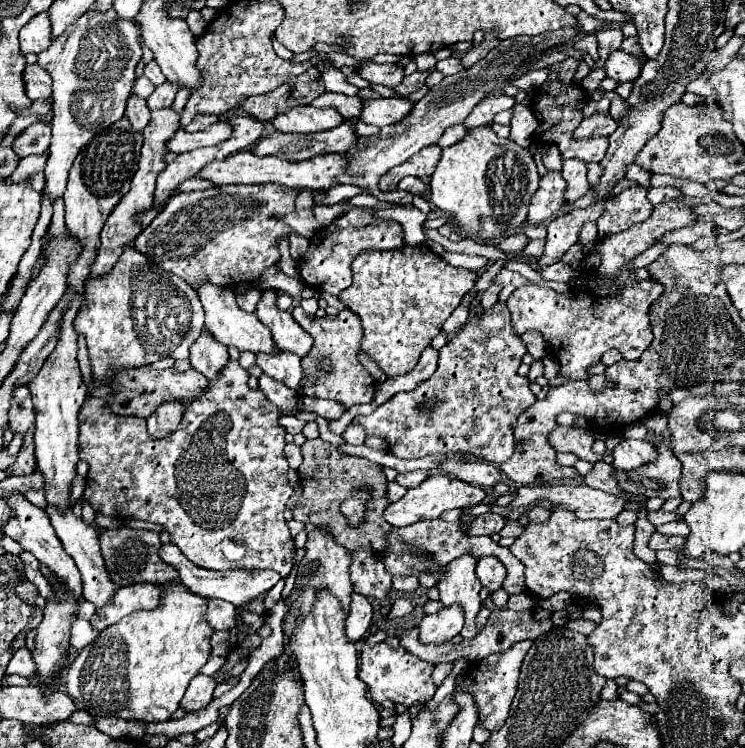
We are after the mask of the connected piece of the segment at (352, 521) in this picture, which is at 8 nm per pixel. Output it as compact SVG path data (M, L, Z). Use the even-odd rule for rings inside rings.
M355 489L349 497L345 497L345 501L341 503L341 513L345 515L345 521L349 527L357 527L365 521L365 511L367 511L367 503L369 503L371 491L367 489Z

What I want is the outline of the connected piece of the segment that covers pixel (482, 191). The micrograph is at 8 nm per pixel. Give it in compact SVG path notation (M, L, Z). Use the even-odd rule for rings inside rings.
M481 125L469 129L467 137L457 141L457 145L445 147L441 151L441 159L435 167L435 173L431 175L431 195L429 203L431 207L441 209L447 215L455 215L453 225L465 235L473 237L475 241L487 241L503 231L519 231L527 223L527 205L537 191L539 185L539 175L537 175L537 165L531 153L511 139L499 139L493 131L491 125Z

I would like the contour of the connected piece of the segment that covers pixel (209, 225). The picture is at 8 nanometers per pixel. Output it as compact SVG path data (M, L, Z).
M277 183L225 185L173 195L165 205L165 209L153 219L153 223L137 235L135 249L149 255L151 261L161 265L165 271L187 281L193 289L197 289L203 283L215 283L223 287L233 287L239 283L255 283L267 267L279 261L277 243L281 239L289 239L291 235L291 229L279 219L295 211L297 195L299 195L297 189L289 189Z

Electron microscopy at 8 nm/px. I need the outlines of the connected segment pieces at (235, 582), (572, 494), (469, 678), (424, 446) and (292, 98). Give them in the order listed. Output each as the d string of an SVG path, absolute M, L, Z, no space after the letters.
M167 543L161 547L161 557L165 559L167 565L173 565L173 569L177 569L179 573L179 581L189 587L195 595L201 595L201 597L213 597L213 599L223 599L223 601L229 601L233 603L235 607L241 605L241 603L247 603L251 601L253 597L259 597L261 593L269 591L279 579L281 575L279 573L273 573L273 571L261 571L261 569L255 569L255 571L209 571L209 569L201 569L197 565L193 565L173 543Z
M525 485L517 489L517 497L507 509L531 507L537 501L567 505L579 519L615 519L625 509L625 499L609 495L587 485Z
M519 641L517 645L513 645L511 649L507 649L503 653L493 653L481 661L469 663L465 679L463 679L463 689L475 699L475 705L479 711L479 723L487 731L497 731L505 723L511 701L517 691L517 677L521 671L521 663L523 663L525 653L531 649L531 645L533 645L533 641Z
M497 301L483 315L469 319L439 351L439 367L429 381L421 383L411 393L397 393L371 415L355 417L355 423L363 425L367 435L383 437L389 443L389 451L399 459L419 459L431 453L465 453L475 455L481 461L501 465L513 455L513 427L517 417L535 403L529 379L517 375L517 367L525 353L525 343L513 333L507 305Z
M311 67L309 71L301 73L299 77L293 77L291 81L287 81L285 85L277 87L271 93L245 99L239 105L239 109L243 109L245 113L249 113L259 121L271 121L273 117L289 111L291 107L309 105L323 91L325 87L323 87L321 73L315 67Z

